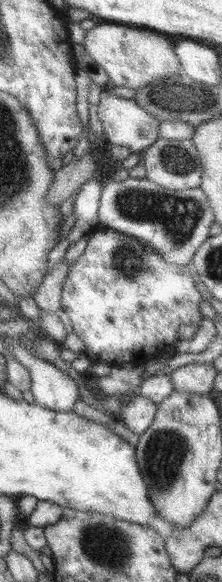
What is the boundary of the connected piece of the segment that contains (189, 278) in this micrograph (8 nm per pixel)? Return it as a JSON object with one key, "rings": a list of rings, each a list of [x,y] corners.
{"rings":[[[96,228],[89,233],[89,237],[83,250],[83,253],[75,260],[75,262],[68,268],[66,278],[64,279],[61,288],[61,308],[70,319],[73,333],[83,342],[83,353],[92,361],[92,363],[106,362],[110,365],[132,362],[135,360],[142,360],[146,356],[152,356],[160,350],[165,350],[166,346],[174,345],[177,341],[178,329],[183,324],[198,324],[202,320],[200,312],[200,303],[204,300],[200,292],[196,289],[196,276],[191,266],[178,266],[167,263],[161,259],[160,254],[152,250],[148,245],[137,241],[133,236],[108,229]]]}

